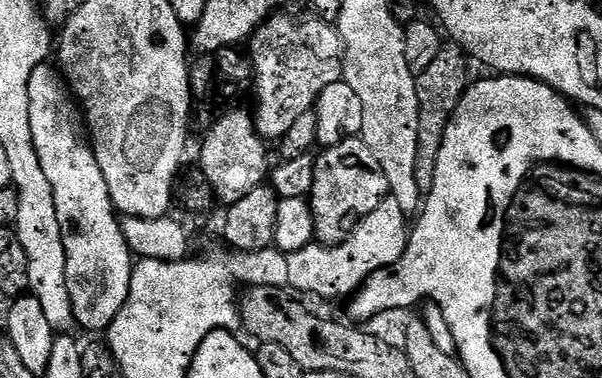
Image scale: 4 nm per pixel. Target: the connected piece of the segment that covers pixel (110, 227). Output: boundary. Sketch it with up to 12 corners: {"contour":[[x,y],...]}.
{"contour":[[32,72],[34,152],[79,326],[105,333],[135,261],[82,109]]}

